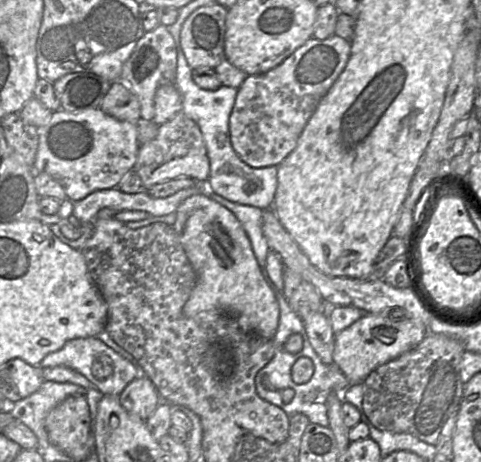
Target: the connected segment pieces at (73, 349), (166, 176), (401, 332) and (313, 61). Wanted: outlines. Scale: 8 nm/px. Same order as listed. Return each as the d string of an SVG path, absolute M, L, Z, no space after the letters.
M104 330L94 337L76 338L59 350L49 353L38 365L40 368L64 366L85 376L103 395L119 396L125 387L139 376L145 376L133 356L114 342Z
M182 112L159 126L156 137L140 145L133 170L141 179L143 190L182 176L207 181L210 164L205 143L198 125Z
M367 313L335 335L333 362L346 376L349 385L362 384L374 369L417 346L427 333L427 326L419 319L393 321L387 316Z
M337 35L319 40L310 38L275 68L248 76L238 88L229 118L233 150L241 161L253 168L278 166L296 147L298 138L320 100L344 70L351 53L351 43Z

